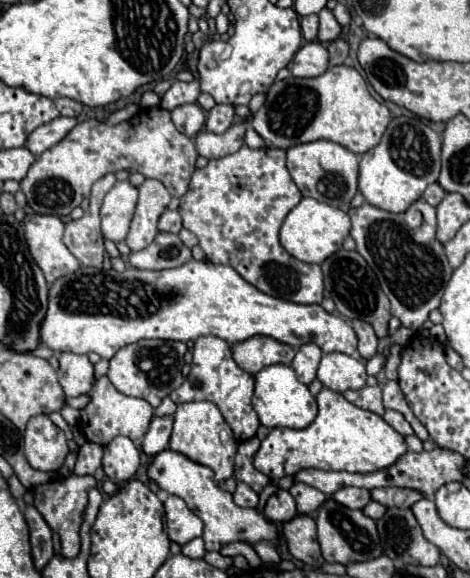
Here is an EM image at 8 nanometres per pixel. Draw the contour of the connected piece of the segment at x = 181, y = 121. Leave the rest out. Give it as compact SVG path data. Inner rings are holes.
M184 104L172 110L172 122L182 134L194 138L204 128L206 116L198 104Z

